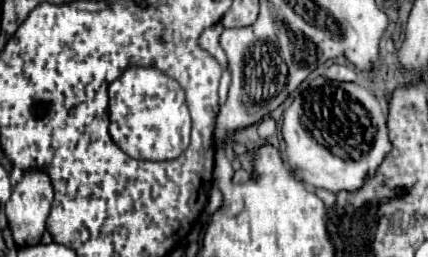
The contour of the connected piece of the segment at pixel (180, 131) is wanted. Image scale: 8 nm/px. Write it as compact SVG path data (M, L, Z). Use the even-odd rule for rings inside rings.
M131 67L109 85L109 133L133 159L177 159L189 145L191 117L181 85L155 67Z

